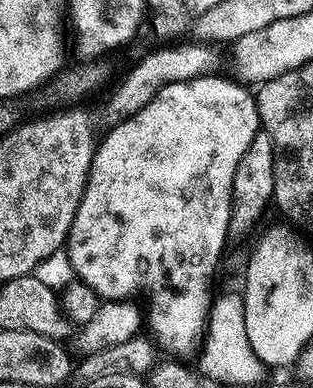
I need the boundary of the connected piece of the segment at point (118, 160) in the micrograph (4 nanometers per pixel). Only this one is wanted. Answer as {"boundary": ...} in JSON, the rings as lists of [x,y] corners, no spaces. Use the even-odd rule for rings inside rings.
{"boundary":[[[208,76],[195,78],[191,82],[178,82],[169,84],[141,108],[133,116],[116,121],[115,126],[107,136],[96,145],[95,155],[91,171],[85,184],[85,192],[81,196],[81,204],[77,208],[77,216],[73,216],[73,224],[69,228],[69,236],[65,243],[65,249],[69,260],[75,269],[75,278],[80,282],[89,284],[95,293],[103,300],[127,300],[135,294],[143,292],[147,294],[148,306],[145,306],[145,322],[153,335],[154,341],[160,347],[165,346],[172,350],[172,355],[183,356],[198,351],[207,332],[207,318],[211,314],[213,293],[211,294],[211,277],[219,266],[219,257],[223,254],[223,245],[227,242],[227,230],[231,225],[231,193],[233,192],[233,172],[237,172],[237,164],[241,164],[241,156],[245,156],[245,148],[253,144],[253,136],[261,129],[259,125],[259,113],[255,107],[254,93],[246,85],[238,81],[230,82],[220,76]]]}

